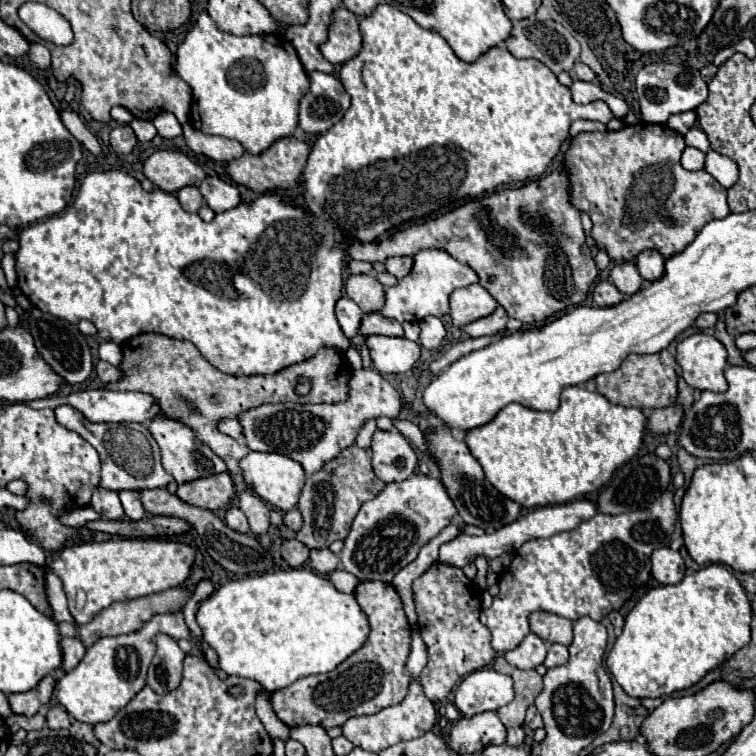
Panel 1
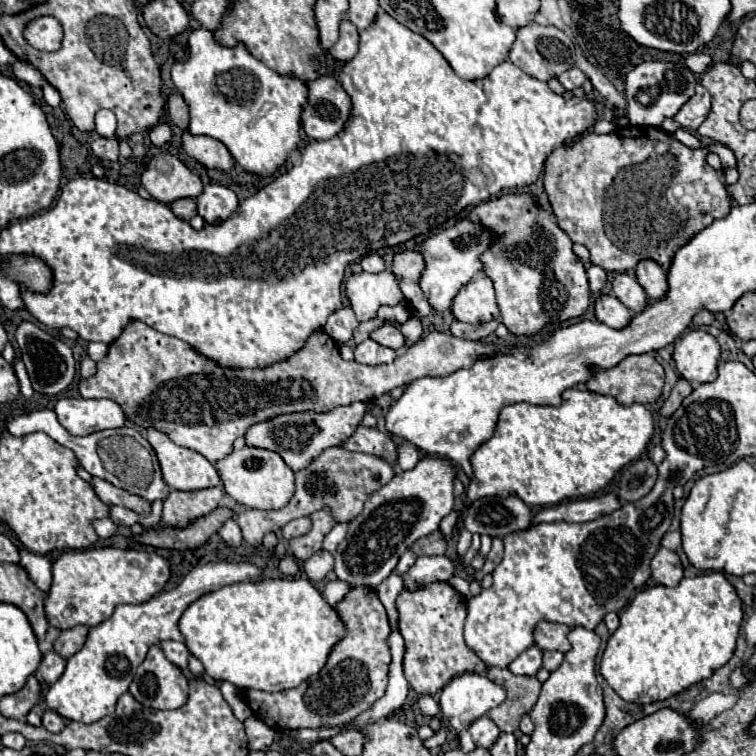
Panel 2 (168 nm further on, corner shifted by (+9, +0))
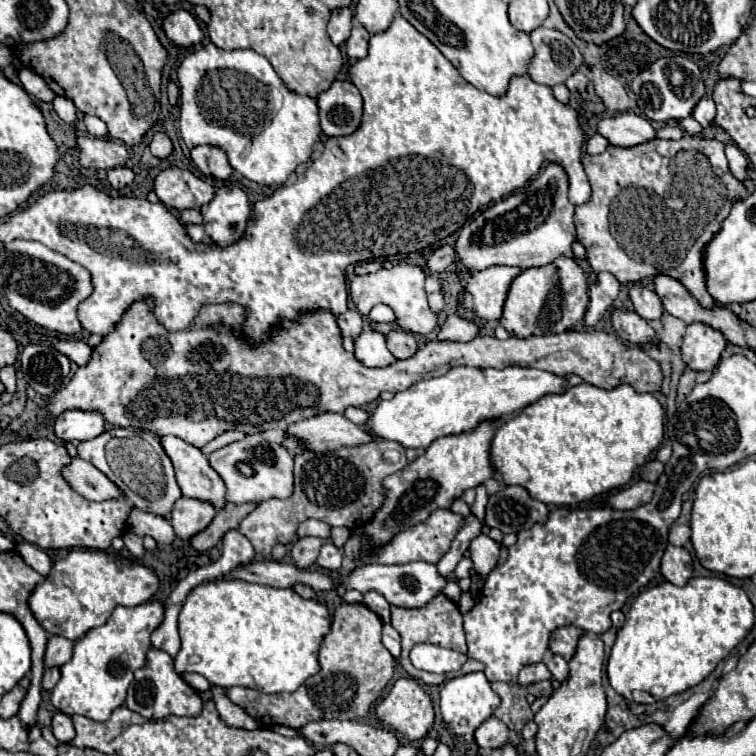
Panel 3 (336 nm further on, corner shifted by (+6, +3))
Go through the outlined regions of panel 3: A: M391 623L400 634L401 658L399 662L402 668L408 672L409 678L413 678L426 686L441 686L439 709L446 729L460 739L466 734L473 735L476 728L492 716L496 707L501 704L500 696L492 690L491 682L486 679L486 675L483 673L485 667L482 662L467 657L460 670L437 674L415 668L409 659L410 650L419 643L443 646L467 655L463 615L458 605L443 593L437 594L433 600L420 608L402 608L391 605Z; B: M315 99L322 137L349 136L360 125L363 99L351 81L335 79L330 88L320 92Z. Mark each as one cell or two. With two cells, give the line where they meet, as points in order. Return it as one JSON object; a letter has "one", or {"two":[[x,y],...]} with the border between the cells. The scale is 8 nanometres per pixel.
{"A":{"two":[[482,671],[472,671],[457,675],[447,679],[440,685]]},"B":"one"}

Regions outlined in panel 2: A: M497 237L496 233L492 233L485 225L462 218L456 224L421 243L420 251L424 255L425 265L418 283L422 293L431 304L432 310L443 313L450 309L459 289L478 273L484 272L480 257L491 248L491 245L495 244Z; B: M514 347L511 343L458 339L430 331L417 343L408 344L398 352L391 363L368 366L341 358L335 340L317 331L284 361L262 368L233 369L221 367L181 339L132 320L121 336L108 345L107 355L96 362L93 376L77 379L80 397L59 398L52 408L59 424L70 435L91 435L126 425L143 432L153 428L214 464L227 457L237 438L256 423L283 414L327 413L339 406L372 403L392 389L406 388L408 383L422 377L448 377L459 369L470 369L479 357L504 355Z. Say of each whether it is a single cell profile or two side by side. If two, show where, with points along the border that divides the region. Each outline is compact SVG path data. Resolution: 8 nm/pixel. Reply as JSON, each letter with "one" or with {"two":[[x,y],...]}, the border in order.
{"A":"one","B":{"two":[[80,397],[111,398],[122,410],[127,424]]}}

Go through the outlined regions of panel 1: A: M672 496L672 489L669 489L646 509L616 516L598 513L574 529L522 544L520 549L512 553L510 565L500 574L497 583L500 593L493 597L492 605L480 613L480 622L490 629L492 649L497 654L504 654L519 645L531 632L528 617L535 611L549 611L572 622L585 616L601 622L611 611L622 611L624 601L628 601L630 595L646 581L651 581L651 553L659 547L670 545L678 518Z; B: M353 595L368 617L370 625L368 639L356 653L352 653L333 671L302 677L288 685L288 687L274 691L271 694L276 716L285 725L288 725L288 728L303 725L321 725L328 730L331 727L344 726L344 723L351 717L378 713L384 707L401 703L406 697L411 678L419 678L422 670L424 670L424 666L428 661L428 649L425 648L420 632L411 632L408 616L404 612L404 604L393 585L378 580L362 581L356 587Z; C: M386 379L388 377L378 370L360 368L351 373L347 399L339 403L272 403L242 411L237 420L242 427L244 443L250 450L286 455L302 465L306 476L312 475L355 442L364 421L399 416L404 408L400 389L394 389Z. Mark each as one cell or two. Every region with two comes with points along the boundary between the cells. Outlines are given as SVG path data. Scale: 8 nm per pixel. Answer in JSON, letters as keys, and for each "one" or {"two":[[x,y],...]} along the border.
{"A":"one","B":{"two":[[411,632],[409,653],[405,661],[405,666],[411,677]]},"C":"one"}

